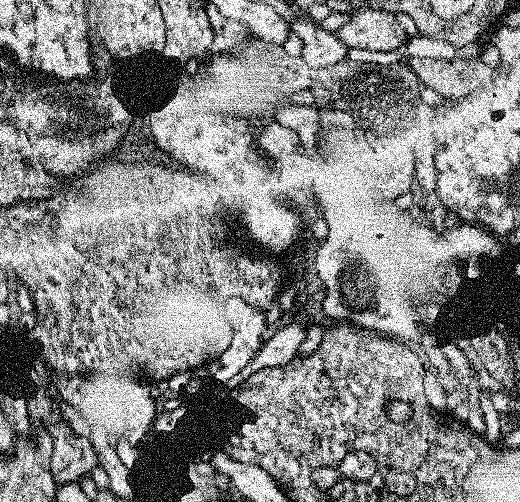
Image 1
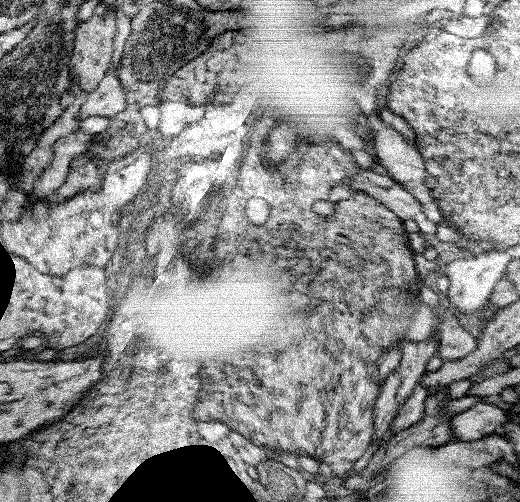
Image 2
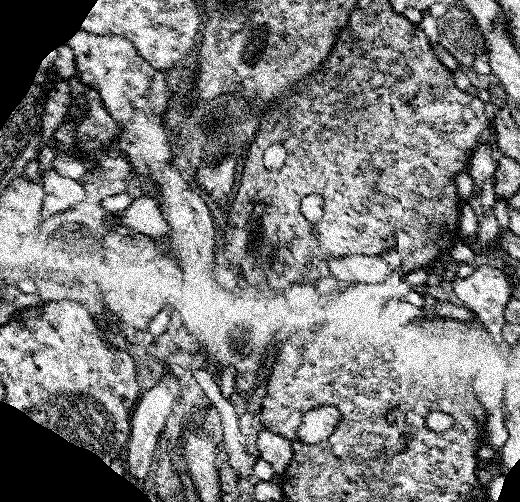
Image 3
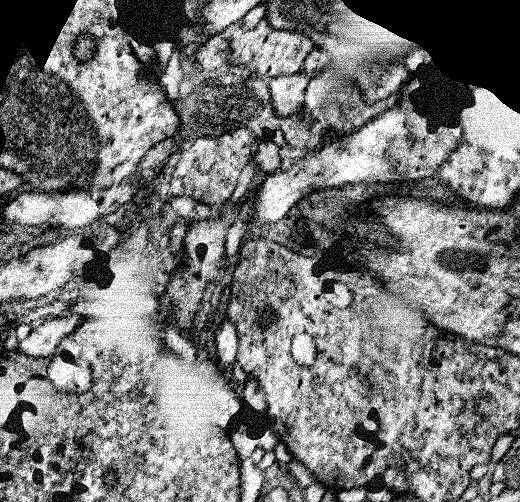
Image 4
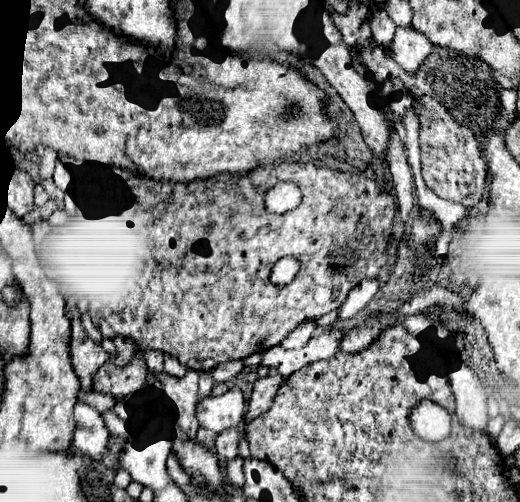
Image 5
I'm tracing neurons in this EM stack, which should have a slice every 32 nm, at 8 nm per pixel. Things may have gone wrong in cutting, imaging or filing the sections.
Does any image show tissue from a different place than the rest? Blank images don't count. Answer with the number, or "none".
none

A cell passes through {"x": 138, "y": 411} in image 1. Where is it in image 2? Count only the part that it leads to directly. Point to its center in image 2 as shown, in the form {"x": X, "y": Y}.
{"x": 453, "y": 340}

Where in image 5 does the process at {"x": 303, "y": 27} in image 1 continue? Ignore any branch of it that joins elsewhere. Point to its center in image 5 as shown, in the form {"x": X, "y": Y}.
{"x": 410, "y": 47}

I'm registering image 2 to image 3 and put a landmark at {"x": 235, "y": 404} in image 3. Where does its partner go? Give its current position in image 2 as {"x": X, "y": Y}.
{"x": 394, "y": 28}

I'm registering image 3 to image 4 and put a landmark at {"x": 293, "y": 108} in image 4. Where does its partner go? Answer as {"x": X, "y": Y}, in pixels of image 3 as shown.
{"x": 80, "y": 190}

